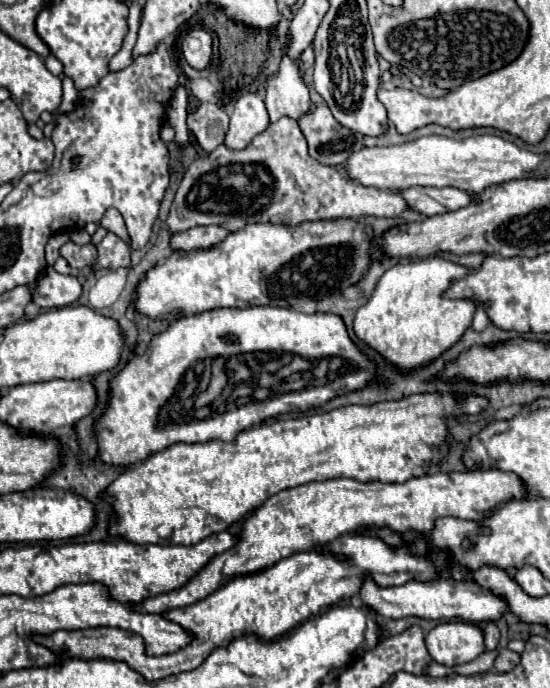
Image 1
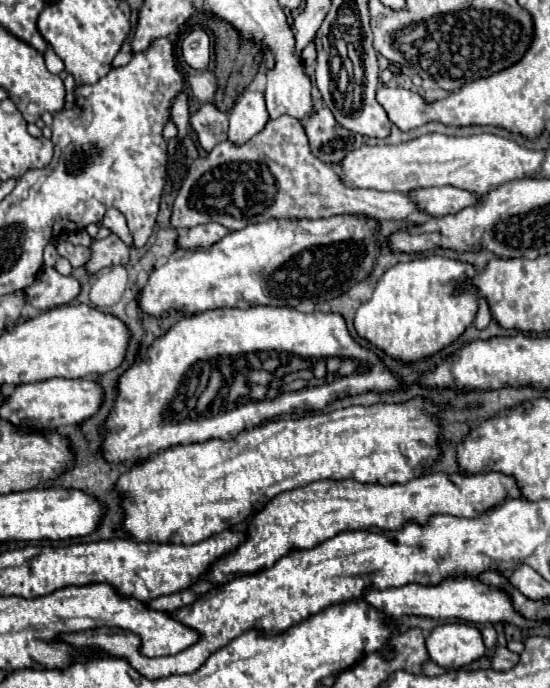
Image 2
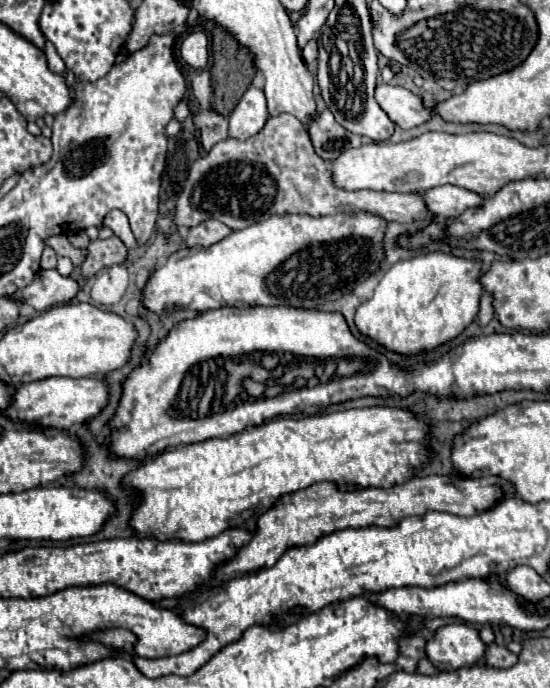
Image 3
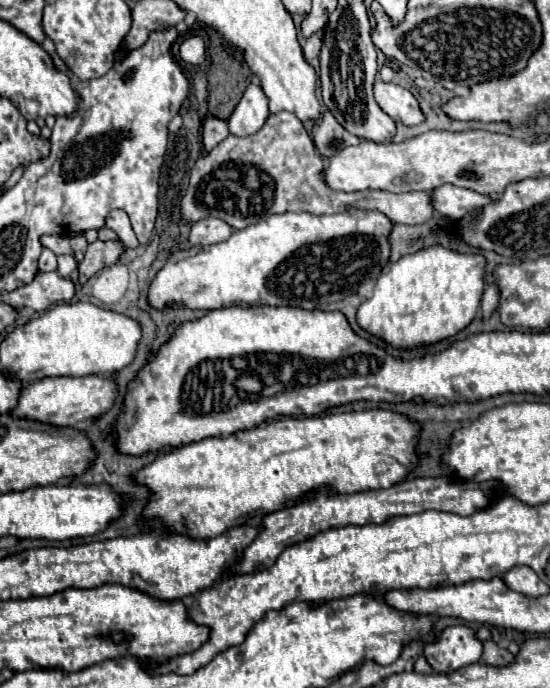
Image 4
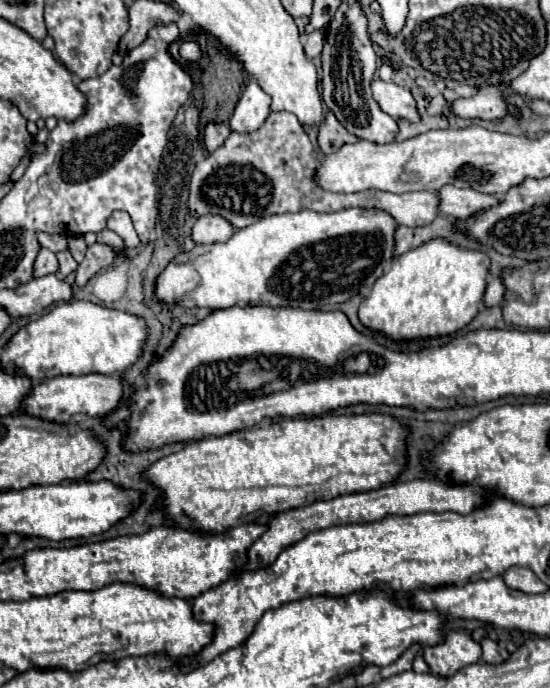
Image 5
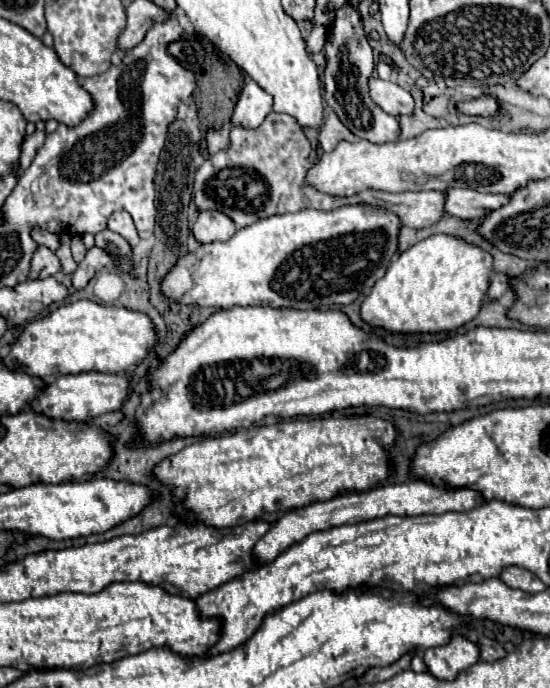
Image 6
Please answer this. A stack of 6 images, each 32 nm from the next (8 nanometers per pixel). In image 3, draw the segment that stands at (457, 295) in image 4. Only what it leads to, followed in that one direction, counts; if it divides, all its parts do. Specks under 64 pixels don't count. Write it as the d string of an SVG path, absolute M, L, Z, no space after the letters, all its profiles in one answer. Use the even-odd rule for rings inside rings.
M442 250L422 252L408 260L400 260L380 276L374 296L360 304L356 312L356 326L360 332L374 338L378 344L400 354L416 354L420 350L432 350L456 338L476 318L480 296L484 290L480 284L480 276L482 276L480 268L482 268L482 260L478 258L458 258Z

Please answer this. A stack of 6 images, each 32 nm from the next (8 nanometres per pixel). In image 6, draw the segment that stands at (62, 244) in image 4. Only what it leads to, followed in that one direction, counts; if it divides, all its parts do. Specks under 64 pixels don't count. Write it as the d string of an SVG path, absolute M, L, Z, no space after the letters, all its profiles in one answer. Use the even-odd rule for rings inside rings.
M32 228L32 238L36 240L36 244L42 244L42 246L48 246L50 250L56 250L60 246L60 240L56 234L52 232L44 232L42 228Z

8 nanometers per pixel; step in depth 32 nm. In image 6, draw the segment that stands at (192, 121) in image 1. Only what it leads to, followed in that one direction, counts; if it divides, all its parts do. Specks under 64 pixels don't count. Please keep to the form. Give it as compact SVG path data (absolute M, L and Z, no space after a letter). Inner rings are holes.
M222 126L220 130L208 130L206 142L208 142L210 154L216 154L216 152L228 148L228 126Z

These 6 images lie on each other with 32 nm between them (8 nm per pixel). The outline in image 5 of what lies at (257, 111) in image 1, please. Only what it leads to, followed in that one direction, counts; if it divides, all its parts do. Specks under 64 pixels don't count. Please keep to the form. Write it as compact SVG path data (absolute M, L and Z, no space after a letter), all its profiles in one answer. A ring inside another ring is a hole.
M250 80L236 104L236 110L230 118L230 128L236 132L254 132L270 114L270 96Z

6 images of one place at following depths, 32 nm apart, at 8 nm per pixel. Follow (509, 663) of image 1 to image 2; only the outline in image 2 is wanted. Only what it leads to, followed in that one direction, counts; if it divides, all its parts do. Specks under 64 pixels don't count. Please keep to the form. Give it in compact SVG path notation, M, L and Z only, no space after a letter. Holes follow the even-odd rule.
M494 646L490 652L488 652L488 658L490 658L490 666L494 670L510 670L516 666L516 662L520 660L518 654L510 652L508 648L502 648L502 646Z

